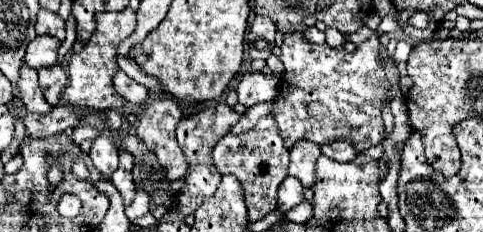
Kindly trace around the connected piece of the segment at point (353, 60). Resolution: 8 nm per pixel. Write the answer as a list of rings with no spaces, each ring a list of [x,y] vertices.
[[[303,33],[285,37],[279,57],[285,65],[285,73],[271,113],[277,119],[287,149],[291,149],[297,139],[309,139],[319,145],[349,141],[361,153],[383,139],[385,123],[381,107],[387,101],[389,83],[379,49],[381,43],[377,37],[357,45],[353,53],[347,53],[343,47],[333,49],[327,43],[311,45]]]

